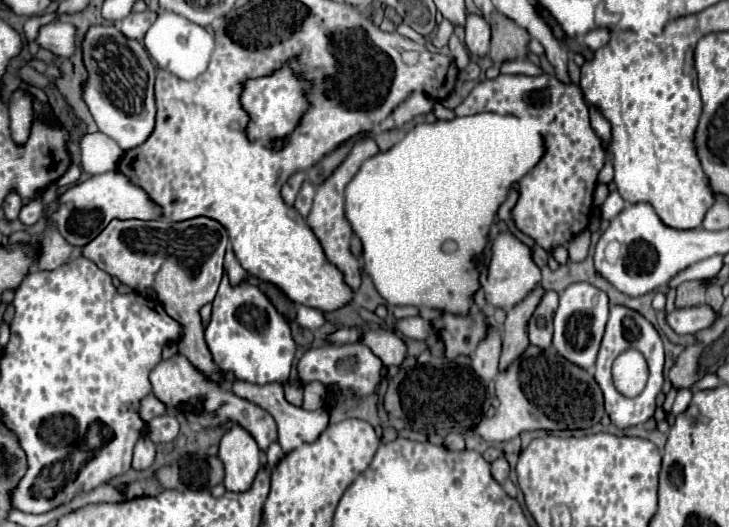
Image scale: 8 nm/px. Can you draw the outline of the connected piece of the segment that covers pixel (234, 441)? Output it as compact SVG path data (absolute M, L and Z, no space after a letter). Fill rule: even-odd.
M232 425L218 445L218 457L226 467L224 487L228 491L250 489L258 469L260 469L260 449L254 437L240 425Z

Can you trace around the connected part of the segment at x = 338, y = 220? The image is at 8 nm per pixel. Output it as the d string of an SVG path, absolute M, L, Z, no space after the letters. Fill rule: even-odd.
M364 137L360 141L354 143L350 155L332 171L332 175L320 183L316 187L316 195L314 195L314 205L312 205L312 211L310 215L306 217L306 223L308 227L314 231L314 235L318 237L324 253L326 253L326 259L328 263L336 265L342 275L344 275L344 283L356 291L360 287L360 267L358 267L358 261L356 257L350 253L350 237L352 237L352 229L348 227L348 221L344 219L344 187L348 183L348 179L352 179L352 175L356 175L356 171L360 169L360 163L364 163L364 159L372 157L378 153L378 145L372 137Z

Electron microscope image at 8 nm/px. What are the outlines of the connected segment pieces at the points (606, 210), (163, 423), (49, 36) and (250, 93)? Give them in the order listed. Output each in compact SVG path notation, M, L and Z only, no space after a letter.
M612 191L610 195L608 195L608 199L604 201L604 205L602 205L602 217L604 219L614 219L622 209L624 209L624 199L620 197L620 193L618 191Z
M162 415L162 417L156 417L156 419L152 419L148 423L148 437L154 443L170 443L170 441L174 441L178 431L180 431L180 423L172 415Z
M48 23L42 25L36 37L36 43L48 51L52 51L54 55L60 57L68 57L74 53L74 25L70 23Z
M290 69L276 71L272 77L264 79L252 79L244 85L244 95L242 95L242 107L254 115L252 123L248 125L248 137L266 145L266 147L278 147L276 139L286 137L292 133L292 129L298 125L302 113L306 111L308 103L304 99L304 93L308 89L308 83L298 81Z

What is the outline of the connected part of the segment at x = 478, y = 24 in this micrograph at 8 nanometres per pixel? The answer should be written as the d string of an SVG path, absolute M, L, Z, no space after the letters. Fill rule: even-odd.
M468 15L464 31L466 31L464 43L466 43L468 51L478 55L478 57L486 55L488 45L490 45L490 25L488 25L488 21L480 15Z

